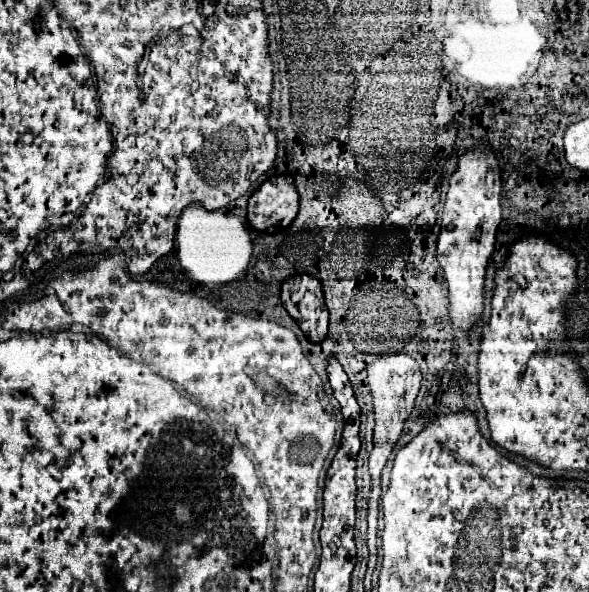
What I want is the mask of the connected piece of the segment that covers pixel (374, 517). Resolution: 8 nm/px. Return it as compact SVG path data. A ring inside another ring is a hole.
M396 353L396 355L384 355L380 359L376 359L374 363L368 365L368 377L366 383L370 385L370 395L372 395L372 403L374 403L374 417L376 417L376 427L374 427L374 449L370 453L370 477L372 477L372 491L368 497L368 549L376 549L376 525L378 525L378 501L380 501L380 473L388 461L388 455L392 453L406 415L410 415L418 389L420 389L420 367L418 363L404 353Z

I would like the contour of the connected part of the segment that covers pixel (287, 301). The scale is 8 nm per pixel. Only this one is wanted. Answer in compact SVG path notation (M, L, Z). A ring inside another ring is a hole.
M294 275L288 277L282 283L282 291L280 291L280 299L284 309L290 313L290 317L300 325L300 329L304 331L304 335L308 337L310 343L320 343L326 333L328 333L328 309L324 305L324 295L322 295L322 285L318 279L314 279L312 275Z

